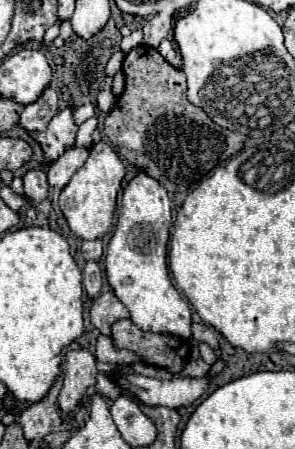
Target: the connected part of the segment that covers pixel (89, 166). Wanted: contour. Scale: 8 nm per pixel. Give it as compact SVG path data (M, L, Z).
M97 142L89 148L89 158L73 174L73 178L59 196L59 208L73 234L77 234L83 240L95 240L103 238L113 228L115 196L119 192L123 176L125 176L125 166L119 154L109 144Z

